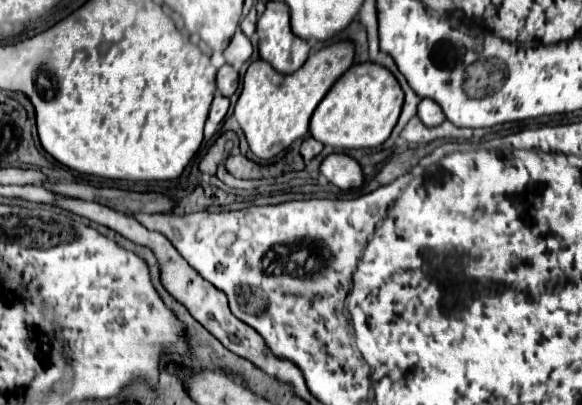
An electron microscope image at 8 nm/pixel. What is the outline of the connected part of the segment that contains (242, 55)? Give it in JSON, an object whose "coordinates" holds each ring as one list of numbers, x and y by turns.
{"coordinates":[[236,30,230,46,224,50,224,58,230,66,240,68,248,58,252,56,252,44,250,40,242,34,242,30]]}

